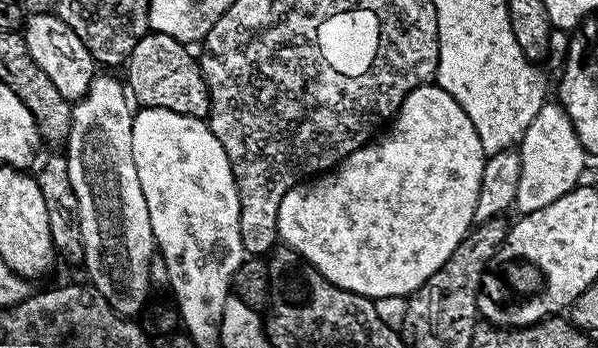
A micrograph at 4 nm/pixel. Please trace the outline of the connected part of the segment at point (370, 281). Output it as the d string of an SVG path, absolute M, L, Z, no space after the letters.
M439 85L419 87L404 98L383 134L347 155L331 171L288 190L282 205L278 205L279 242L297 251L326 281L343 291L353 291L373 301L411 296L472 230L485 160L478 129L474 129L474 121L470 121L462 105Z

